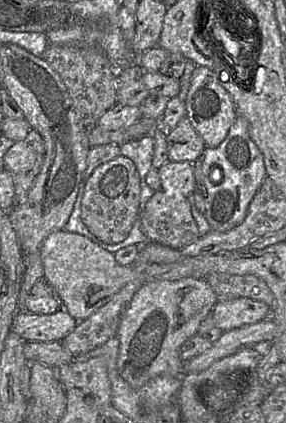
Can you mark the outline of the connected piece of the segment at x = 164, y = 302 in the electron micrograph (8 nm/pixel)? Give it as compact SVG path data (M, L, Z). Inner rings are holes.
M205 279L151 281L142 285L125 308L117 330L120 342L117 369L121 377L133 389L139 389L150 379L161 375L182 377L185 363L180 358L181 346L197 334L200 324L211 314L217 302L216 295Z

